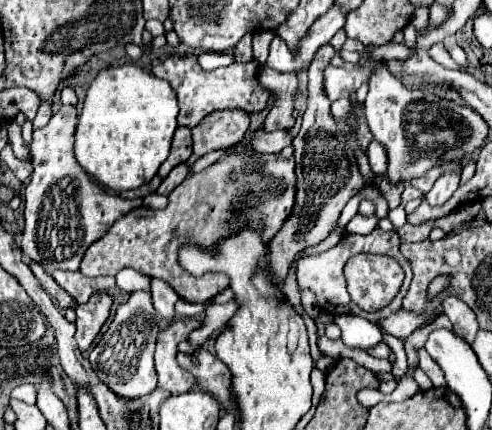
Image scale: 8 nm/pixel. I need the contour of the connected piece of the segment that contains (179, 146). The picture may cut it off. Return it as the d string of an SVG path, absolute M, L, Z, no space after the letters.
M181 128L181 130L175 132L171 154L169 154L169 158L161 164L161 168L159 168L159 176L165 178L177 164L187 162L189 156L191 156L191 130Z

